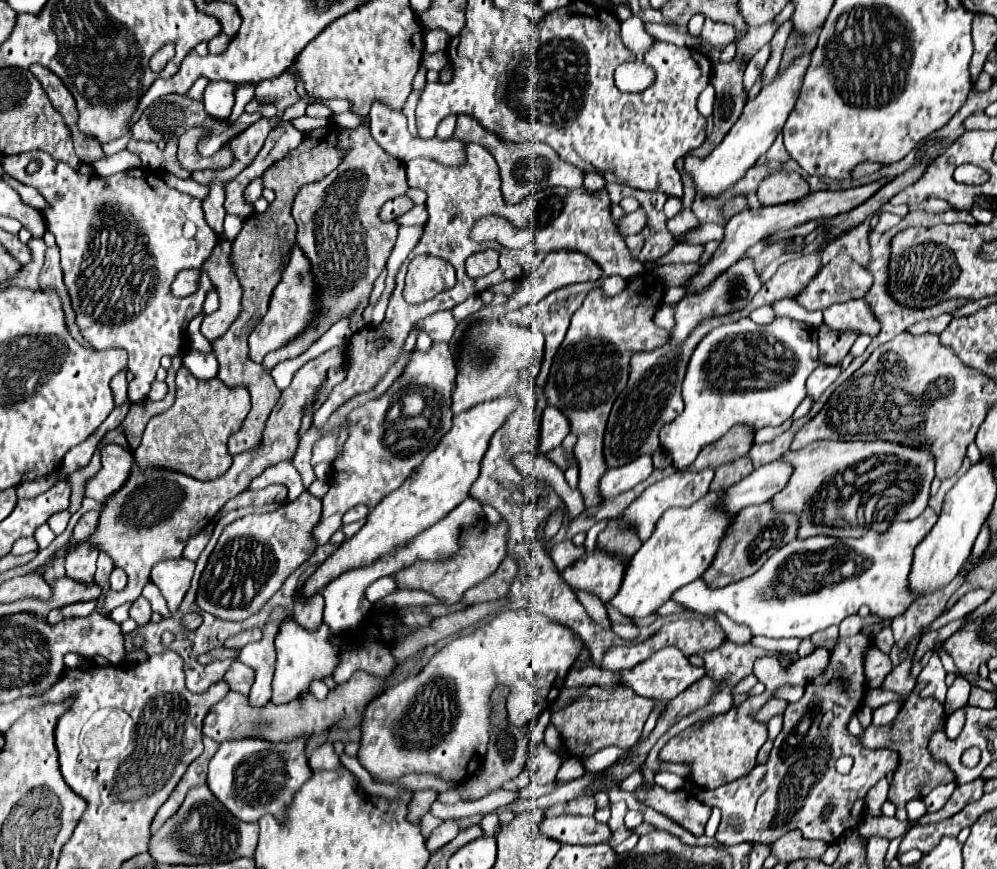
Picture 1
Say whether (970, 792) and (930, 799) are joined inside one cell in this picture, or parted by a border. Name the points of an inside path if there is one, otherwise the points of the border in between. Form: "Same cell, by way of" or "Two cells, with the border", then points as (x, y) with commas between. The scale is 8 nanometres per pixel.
Two cells, with the border (927, 813), (935, 813), (941, 811), (946, 806), (948, 799), (950, 799), (950, 797), (954, 794), (957, 785)

